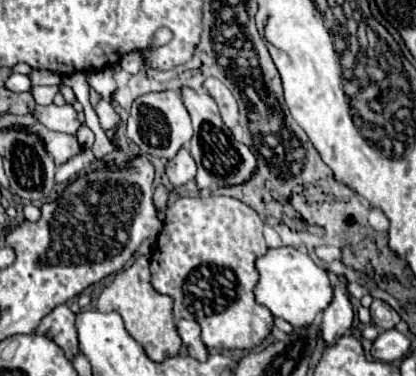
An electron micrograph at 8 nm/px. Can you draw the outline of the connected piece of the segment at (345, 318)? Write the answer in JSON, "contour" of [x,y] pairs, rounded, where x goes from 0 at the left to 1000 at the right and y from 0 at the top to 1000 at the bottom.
{"contour":[[[810,734],[810,755],[800,761],[800,798],[781,819],[776,851],[772,851],[772,883],[776,883],[781,915],[796,920],[796,910],[805,910],[815,888],[839,883],[844,862],[849,862],[849,814],[834,782],[834,745],[829,734]]]}

